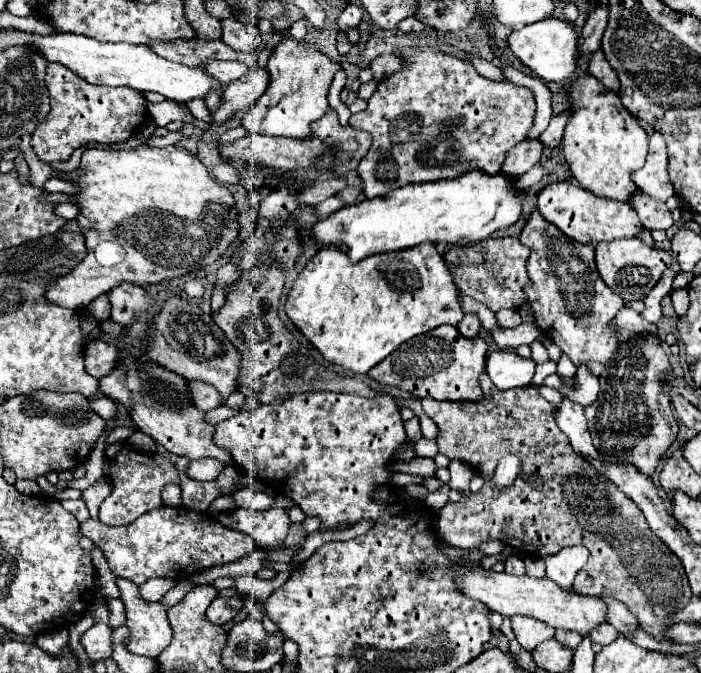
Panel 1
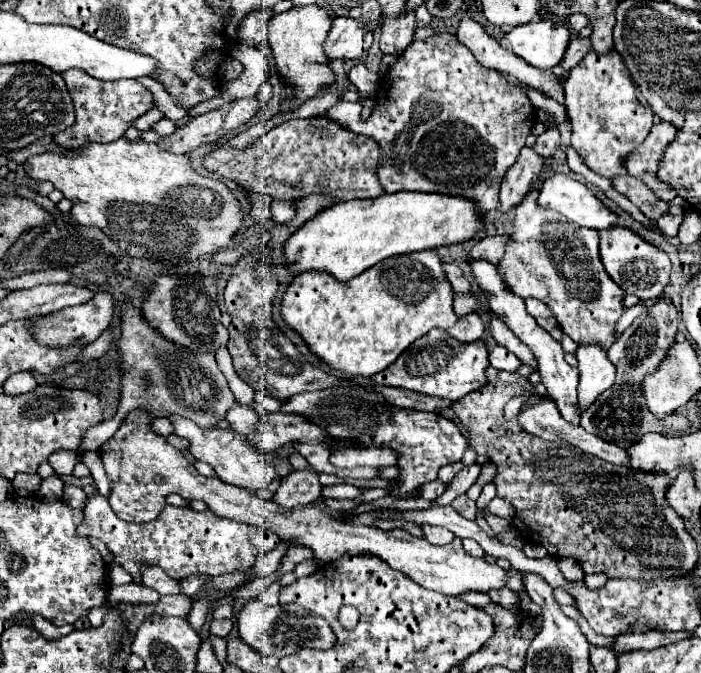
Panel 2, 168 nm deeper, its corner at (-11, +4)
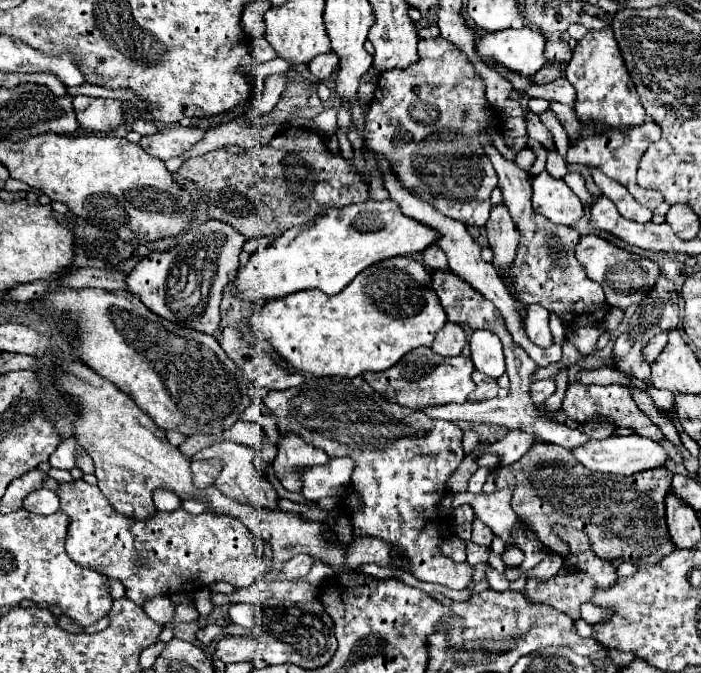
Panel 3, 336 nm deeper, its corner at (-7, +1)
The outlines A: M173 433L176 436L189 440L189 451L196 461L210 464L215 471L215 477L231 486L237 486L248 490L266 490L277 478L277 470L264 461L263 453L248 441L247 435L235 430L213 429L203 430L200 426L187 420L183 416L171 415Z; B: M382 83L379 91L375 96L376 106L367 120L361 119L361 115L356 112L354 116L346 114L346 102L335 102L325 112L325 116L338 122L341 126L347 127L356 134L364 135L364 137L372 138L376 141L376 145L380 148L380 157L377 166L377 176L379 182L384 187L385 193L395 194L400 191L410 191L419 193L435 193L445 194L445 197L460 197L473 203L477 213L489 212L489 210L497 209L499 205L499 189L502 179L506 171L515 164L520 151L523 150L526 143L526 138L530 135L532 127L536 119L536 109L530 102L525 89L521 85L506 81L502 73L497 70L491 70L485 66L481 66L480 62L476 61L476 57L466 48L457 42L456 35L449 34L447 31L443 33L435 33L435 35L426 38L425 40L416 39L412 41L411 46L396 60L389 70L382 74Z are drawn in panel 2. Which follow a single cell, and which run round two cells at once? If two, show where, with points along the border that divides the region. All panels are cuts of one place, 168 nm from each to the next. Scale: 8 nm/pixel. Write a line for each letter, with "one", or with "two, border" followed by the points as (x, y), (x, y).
A: one
B: one

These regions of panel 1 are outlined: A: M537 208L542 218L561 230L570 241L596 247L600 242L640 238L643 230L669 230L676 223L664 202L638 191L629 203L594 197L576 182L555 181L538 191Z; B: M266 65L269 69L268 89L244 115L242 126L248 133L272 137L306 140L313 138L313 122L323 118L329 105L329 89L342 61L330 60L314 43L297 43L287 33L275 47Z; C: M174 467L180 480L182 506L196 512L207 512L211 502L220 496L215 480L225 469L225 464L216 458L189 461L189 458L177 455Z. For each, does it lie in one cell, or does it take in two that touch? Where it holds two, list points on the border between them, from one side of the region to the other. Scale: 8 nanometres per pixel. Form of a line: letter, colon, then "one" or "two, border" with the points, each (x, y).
A: two, border (627, 203), (635, 210), (646, 228)
B: one
C: two, border (190, 461), (185, 470), (190, 478), (198, 481), (214, 480)

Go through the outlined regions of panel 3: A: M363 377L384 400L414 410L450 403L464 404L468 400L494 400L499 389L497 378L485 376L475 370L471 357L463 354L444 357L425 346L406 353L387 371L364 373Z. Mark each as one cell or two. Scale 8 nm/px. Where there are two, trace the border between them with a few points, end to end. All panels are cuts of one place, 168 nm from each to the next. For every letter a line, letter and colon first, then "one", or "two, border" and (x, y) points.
A: two, border (475, 370), (471, 375), (475, 388), (468, 396), (469, 399)

